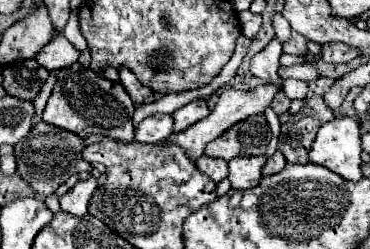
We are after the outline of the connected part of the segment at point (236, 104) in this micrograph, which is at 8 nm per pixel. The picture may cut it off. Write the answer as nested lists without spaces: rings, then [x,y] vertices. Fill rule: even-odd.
[[[272,82],[262,84],[262,86],[258,86],[258,88],[254,88],[254,90],[248,90],[248,92],[234,90],[234,88],[226,88],[226,90],[220,94],[220,98],[218,98],[216,108],[214,108],[202,122],[196,122],[194,126],[190,126],[190,130],[184,130],[182,134],[172,134],[172,136],[168,138],[168,142],[182,146],[182,148],[190,154],[190,158],[196,160],[196,158],[204,152],[206,144],[212,142],[212,140],[216,140],[216,138],[220,138],[230,126],[234,126],[236,122],[242,122],[242,120],[246,120],[246,118],[250,118],[250,116],[264,114],[264,110],[270,106],[270,102],[272,102],[274,96],[278,94],[278,90],[280,90],[280,86],[278,86],[278,84],[272,84]]]

